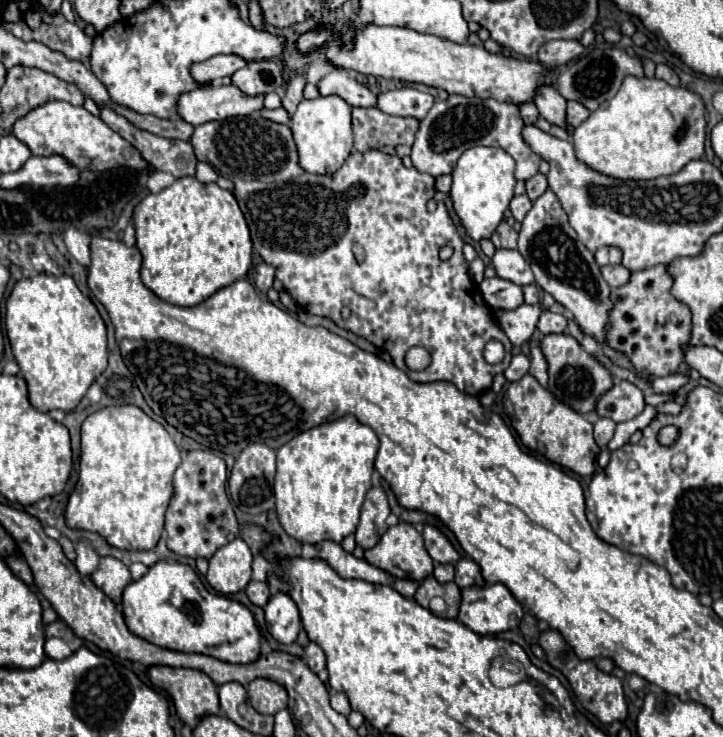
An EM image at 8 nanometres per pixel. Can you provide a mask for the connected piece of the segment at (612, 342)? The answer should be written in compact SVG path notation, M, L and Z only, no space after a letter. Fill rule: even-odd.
M662 264L662 266L654 266L652 270L642 270L632 274L628 284L612 290L612 302L616 302L616 310L612 310L612 326L608 328L608 346L620 350L636 366L636 372L650 380L672 374L684 362L684 358L680 358L680 346L684 346L684 342L690 342L692 316L688 314L688 308L684 304L672 298L670 286L672 286L672 278L668 278Z

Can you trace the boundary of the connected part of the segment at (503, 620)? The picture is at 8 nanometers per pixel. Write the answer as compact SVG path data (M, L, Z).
M484 584L484 586L468 586L460 590L460 610L458 610L458 622L474 630L476 634L500 634L506 630L512 630L520 624L524 610L520 602L512 596L512 592L504 584Z

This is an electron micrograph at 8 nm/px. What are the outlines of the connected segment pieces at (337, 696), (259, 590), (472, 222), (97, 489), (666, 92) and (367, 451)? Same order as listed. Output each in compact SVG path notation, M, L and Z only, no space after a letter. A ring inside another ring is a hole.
M332 692L332 694L330 694L330 702L332 702L332 708L334 708L336 712L344 714L344 716L348 716L350 710L352 710L344 692Z
M256 580L248 582L248 586L246 586L246 594L248 594L250 602L256 604L256 606L264 606L264 604L268 602L268 598L270 598L268 584L266 584L266 582L256 582Z
M474 146L458 158L458 164L452 170L450 198L466 232L476 242L490 238L490 234L496 230L514 196L514 186L514 158L506 150L494 146Z
M106 406L82 422L80 476L66 504L66 524L100 534L120 550L152 550L164 530L164 510L172 498L172 474L180 466L180 452L162 424L146 416L138 406Z
M624 78L618 94L600 104L574 132L576 158L588 168L620 180L652 180L676 174L690 160L702 158L706 140L706 108L698 94L682 86L670 86L656 78Z
M346 414L338 420L324 422L316 428L300 432L288 444L284 444L276 454L276 514L288 536L298 542L318 544L322 540L342 542L344 536L352 534L360 520L360 508L366 492L372 488L370 478L374 470L374 458L378 450L378 438L366 424L360 424L356 416Z

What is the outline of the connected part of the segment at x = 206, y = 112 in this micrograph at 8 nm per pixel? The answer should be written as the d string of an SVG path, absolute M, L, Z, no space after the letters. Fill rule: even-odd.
M212 84L210 88L196 88L186 92L178 100L178 114L192 126L200 126L212 120L226 120L232 116L248 116L260 110L264 104L264 94L248 96L236 86Z

